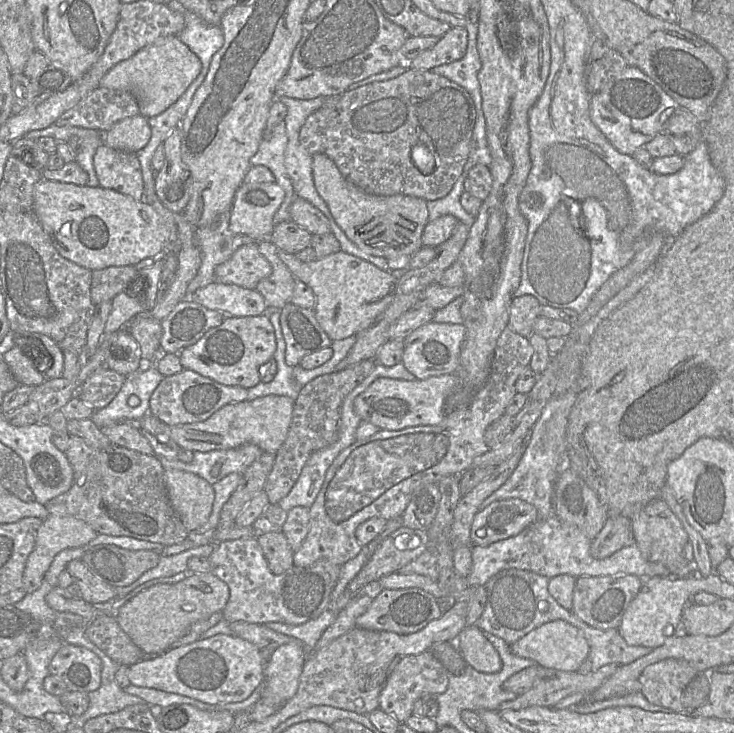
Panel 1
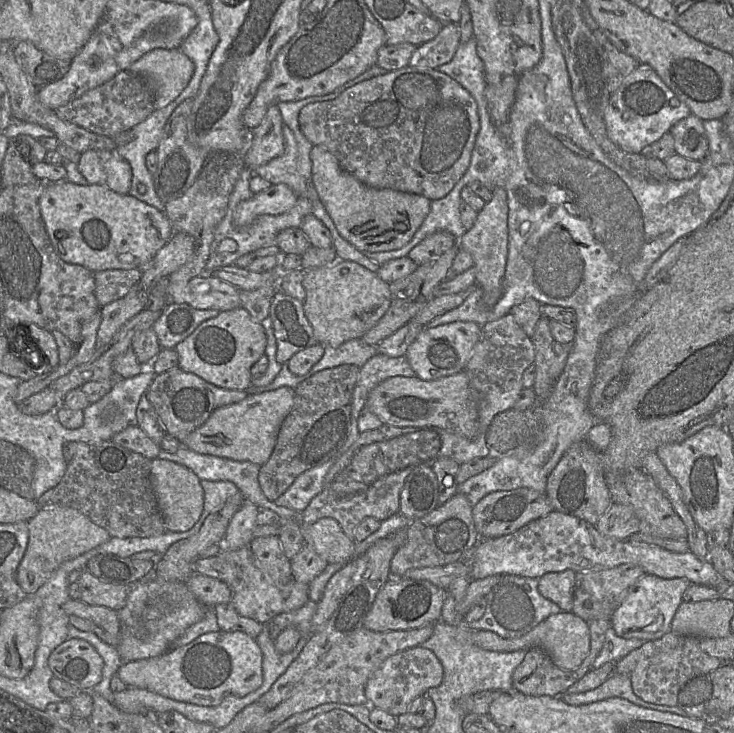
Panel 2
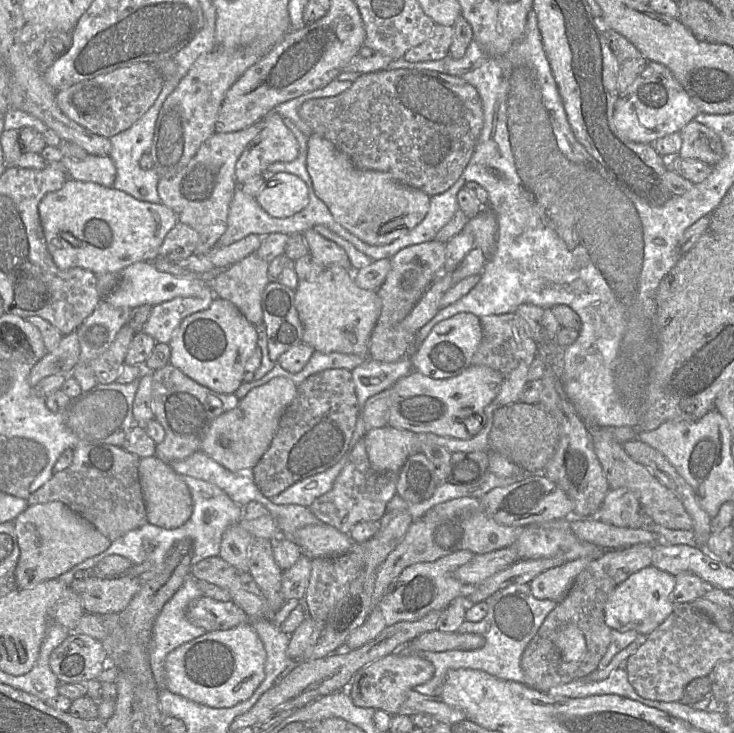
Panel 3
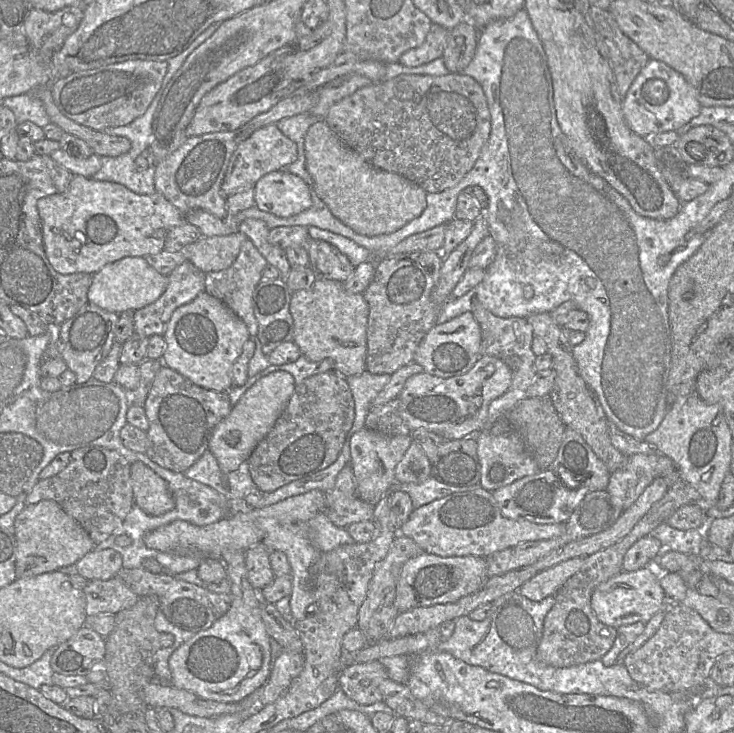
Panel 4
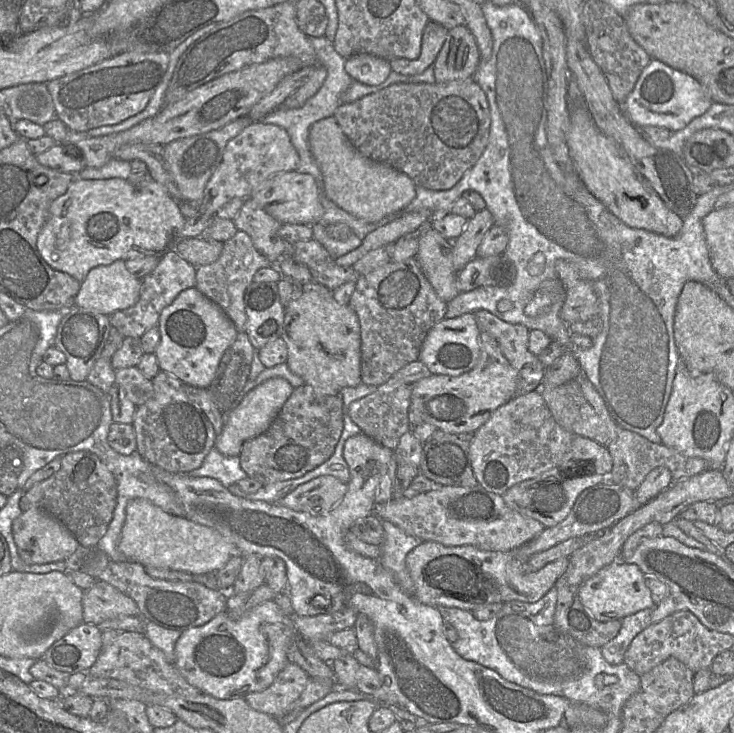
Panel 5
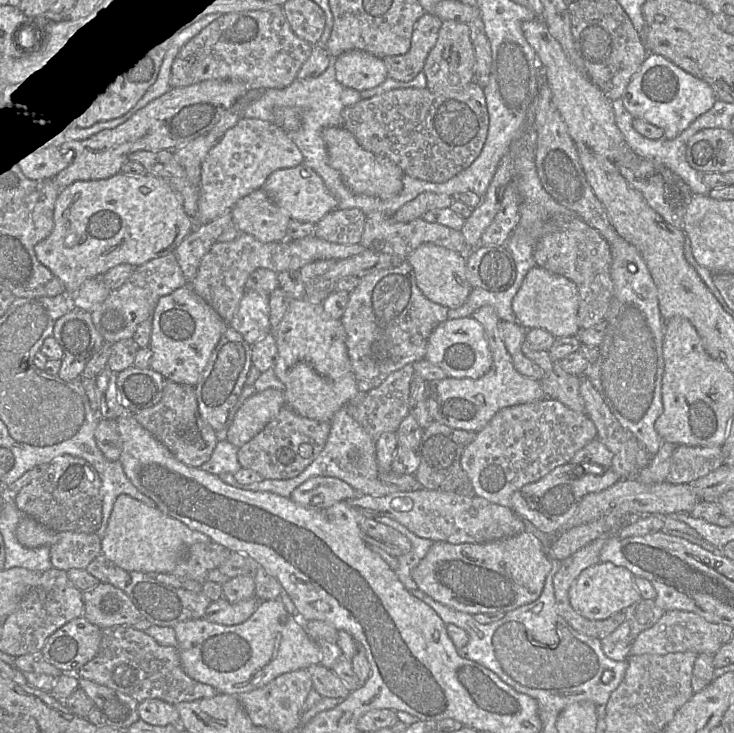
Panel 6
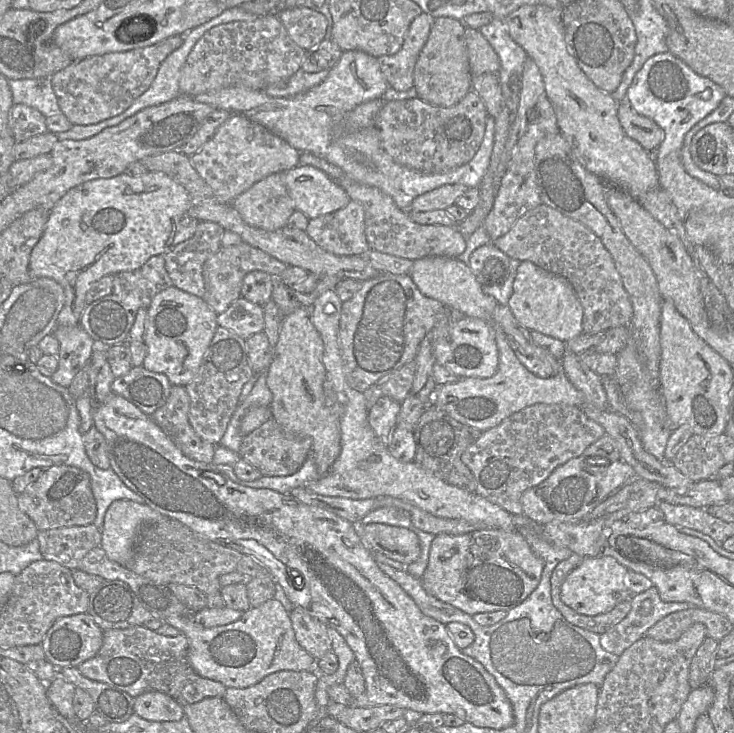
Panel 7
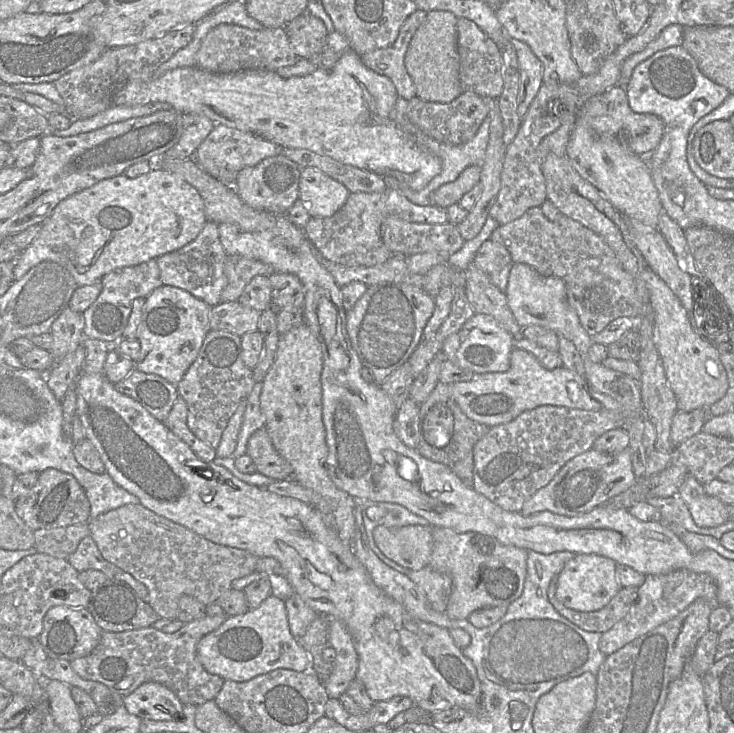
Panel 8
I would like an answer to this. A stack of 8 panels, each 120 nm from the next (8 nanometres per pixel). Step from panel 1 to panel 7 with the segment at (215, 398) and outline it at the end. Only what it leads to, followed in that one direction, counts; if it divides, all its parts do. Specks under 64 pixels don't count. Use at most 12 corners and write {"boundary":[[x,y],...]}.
{"boundary":[[185,386],[150,417],[188,458],[212,463],[216,446],[189,422]]}

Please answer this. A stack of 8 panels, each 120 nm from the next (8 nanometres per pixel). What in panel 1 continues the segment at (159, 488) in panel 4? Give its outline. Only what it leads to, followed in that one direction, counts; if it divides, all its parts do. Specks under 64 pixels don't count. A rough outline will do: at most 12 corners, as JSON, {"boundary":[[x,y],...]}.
{"boundary":[[167,469],[172,507],[191,532],[209,519],[213,486]]}

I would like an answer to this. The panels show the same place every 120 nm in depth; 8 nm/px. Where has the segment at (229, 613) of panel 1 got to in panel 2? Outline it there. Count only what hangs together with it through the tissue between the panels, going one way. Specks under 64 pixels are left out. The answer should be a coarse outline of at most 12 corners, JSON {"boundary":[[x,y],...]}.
{"boundary":[[249,546],[221,548],[234,569],[230,604],[266,625],[309,600],[309,584],[269,582]]}

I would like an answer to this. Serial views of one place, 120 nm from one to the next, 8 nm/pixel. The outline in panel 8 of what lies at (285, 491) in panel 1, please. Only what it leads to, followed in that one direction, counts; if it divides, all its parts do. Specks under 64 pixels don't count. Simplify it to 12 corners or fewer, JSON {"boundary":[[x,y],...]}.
{"boundary":[[265,427],[248,440],[256,471],[272,480],[293,468],[275,449]]}

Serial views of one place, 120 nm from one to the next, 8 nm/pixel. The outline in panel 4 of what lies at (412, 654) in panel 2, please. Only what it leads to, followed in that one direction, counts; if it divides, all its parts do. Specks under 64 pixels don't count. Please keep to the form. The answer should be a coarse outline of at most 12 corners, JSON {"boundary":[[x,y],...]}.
{"boundary":[[379,660],[352,662],[339,688],[357,703],[382,701],[386,668]]}

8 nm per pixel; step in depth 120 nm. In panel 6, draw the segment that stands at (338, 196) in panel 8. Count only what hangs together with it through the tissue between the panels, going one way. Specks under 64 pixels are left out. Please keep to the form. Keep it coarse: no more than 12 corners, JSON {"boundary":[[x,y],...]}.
{"boundary":[[303,164],[262,189],[292,220],[316,224],[338,207]]}

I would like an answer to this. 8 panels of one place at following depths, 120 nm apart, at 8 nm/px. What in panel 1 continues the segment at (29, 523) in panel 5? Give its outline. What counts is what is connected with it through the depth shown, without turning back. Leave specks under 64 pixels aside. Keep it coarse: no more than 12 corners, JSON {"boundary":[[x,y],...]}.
{"boundary":[[49,514],[37,531],[22,578],[40,587],[58,553],[98,533],[76,517]]}

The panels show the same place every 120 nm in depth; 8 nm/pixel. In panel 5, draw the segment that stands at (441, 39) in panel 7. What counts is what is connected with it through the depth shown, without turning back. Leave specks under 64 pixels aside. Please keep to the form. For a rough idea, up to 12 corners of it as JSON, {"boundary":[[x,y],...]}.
{"boundary":[[465,25],[448,30],[435,83],[471,79],[481,61]]}

